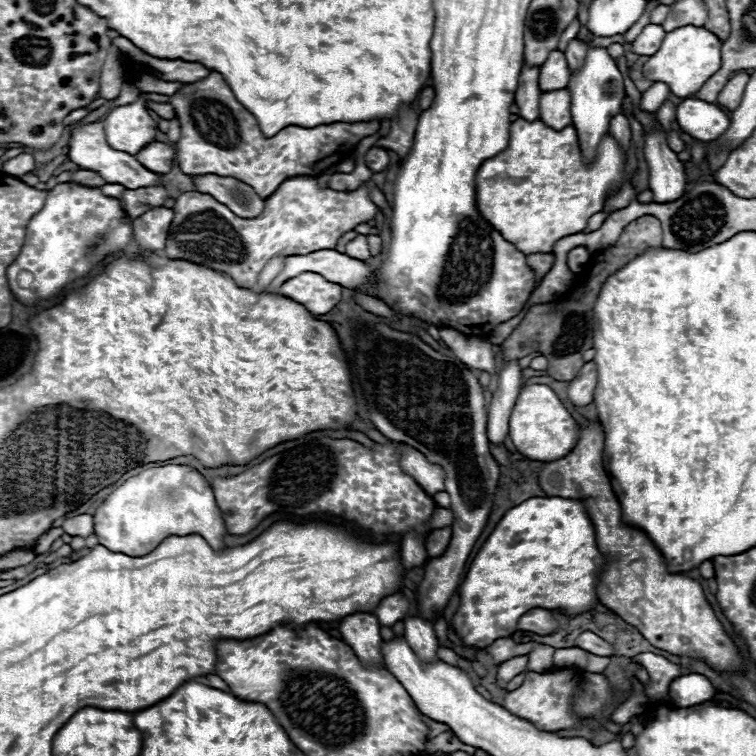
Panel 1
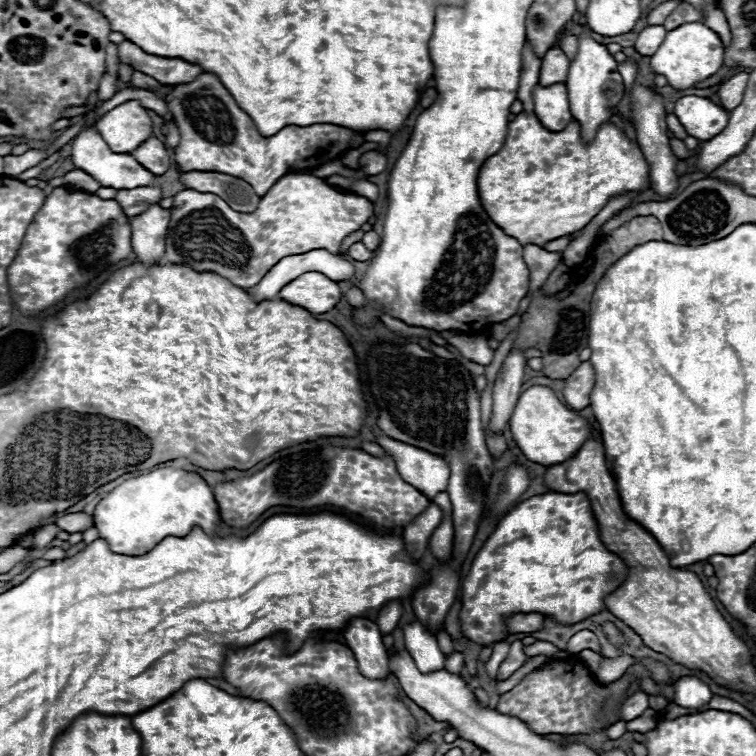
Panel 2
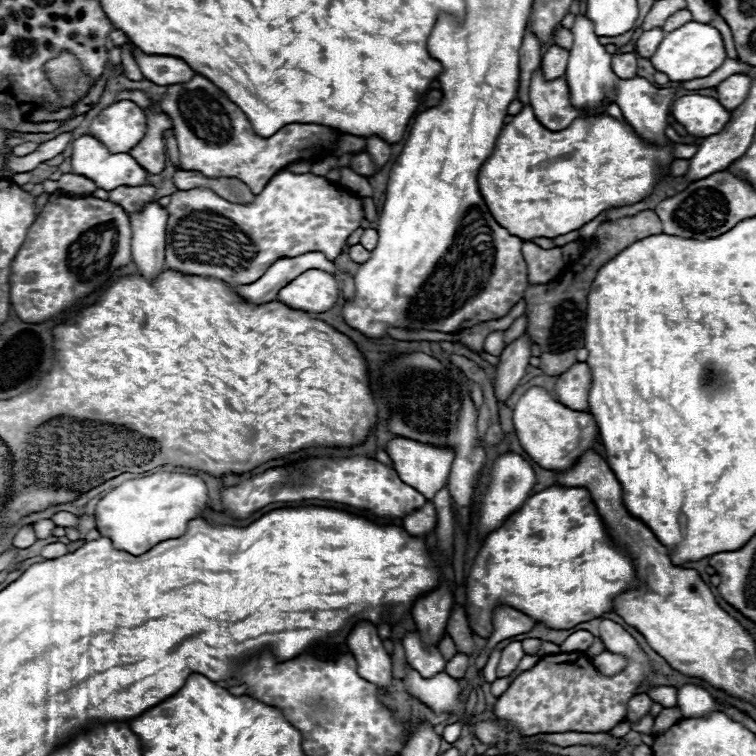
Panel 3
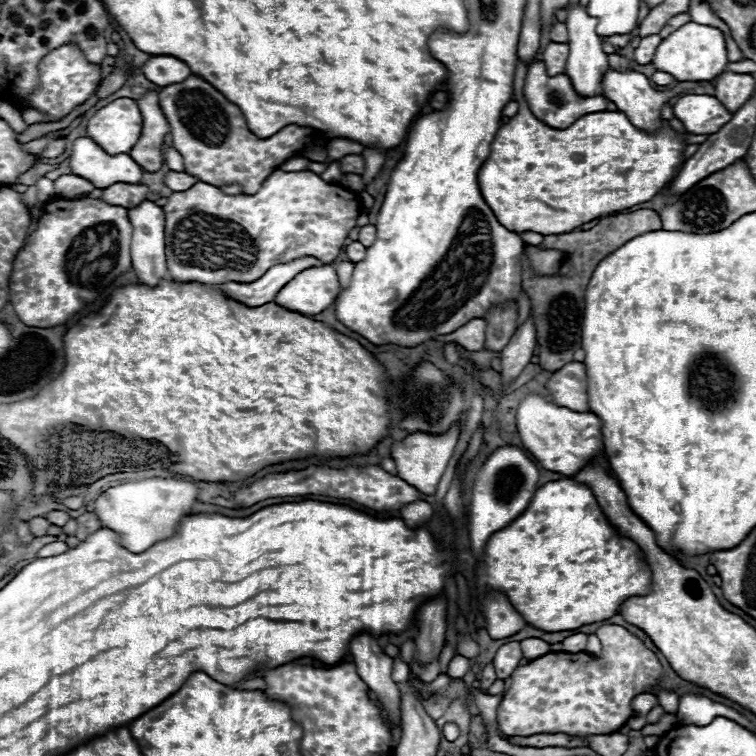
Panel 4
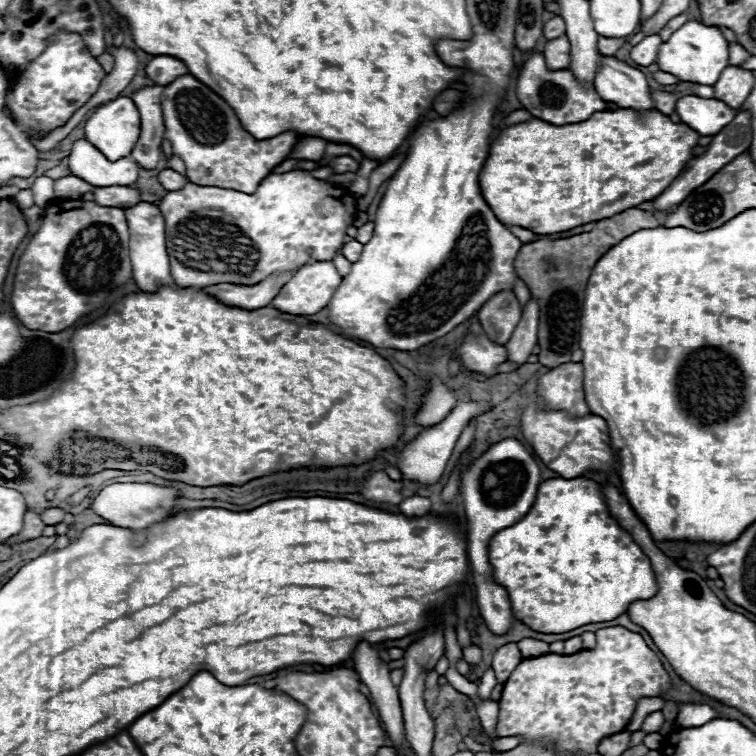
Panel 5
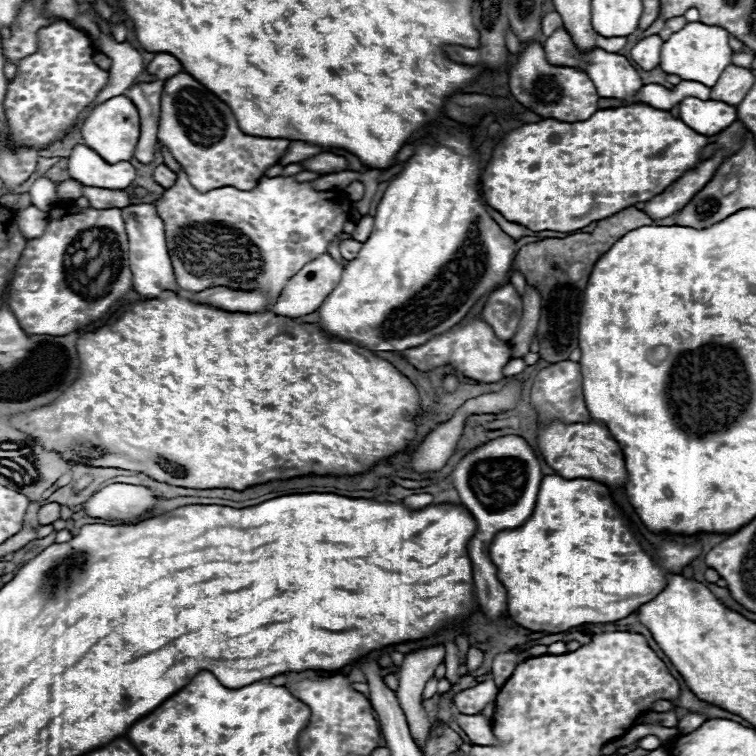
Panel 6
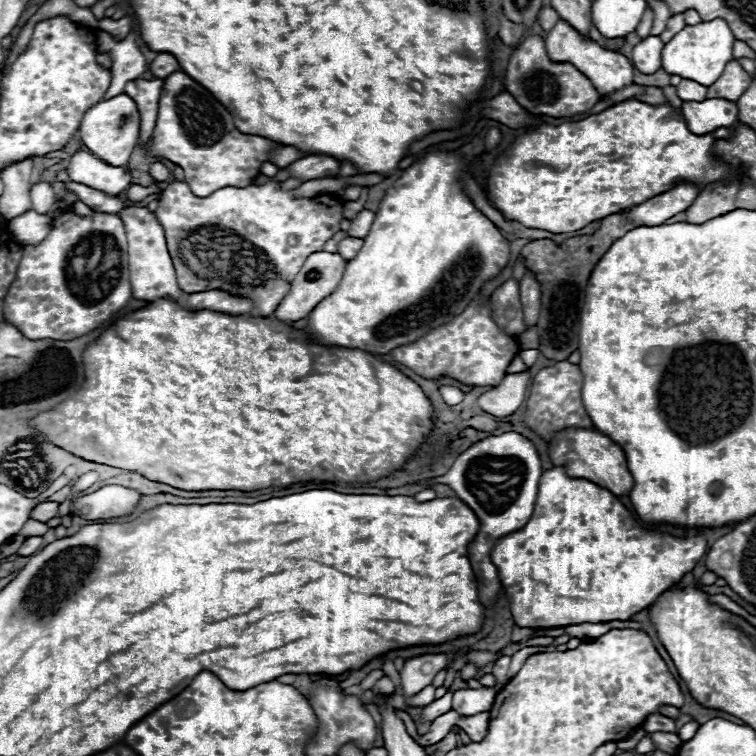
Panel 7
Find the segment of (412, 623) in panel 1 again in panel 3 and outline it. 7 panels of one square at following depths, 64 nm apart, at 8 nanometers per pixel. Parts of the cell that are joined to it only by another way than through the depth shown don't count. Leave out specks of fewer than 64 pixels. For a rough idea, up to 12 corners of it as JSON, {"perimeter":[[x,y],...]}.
{"perimeter":[[418,632],[406,634],[406,662],[432,678],[446,662],[438,648],[426,650]]}

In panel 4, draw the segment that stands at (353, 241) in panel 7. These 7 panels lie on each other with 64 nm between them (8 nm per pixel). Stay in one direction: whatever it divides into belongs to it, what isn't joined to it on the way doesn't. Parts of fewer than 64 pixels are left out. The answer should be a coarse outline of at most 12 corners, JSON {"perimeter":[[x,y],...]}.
{"perimeter":[[350,242],[346,254],[352,262],[360,262],[366,254],[360,242]]}

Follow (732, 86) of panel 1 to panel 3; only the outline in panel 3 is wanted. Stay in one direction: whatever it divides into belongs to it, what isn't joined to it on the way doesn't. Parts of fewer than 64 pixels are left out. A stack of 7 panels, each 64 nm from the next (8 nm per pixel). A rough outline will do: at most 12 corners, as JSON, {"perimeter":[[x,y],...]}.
{"perimeter":[[732,74],[716,86],[720,104],[732,112],[744,102],[752,78]]}

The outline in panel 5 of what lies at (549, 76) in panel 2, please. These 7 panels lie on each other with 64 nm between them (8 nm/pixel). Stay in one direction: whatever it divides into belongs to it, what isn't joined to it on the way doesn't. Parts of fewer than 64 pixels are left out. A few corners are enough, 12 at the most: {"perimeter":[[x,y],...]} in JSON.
{"perimeter":[[566,36],[548,40],[544,58],[550,70],[570,66]]}

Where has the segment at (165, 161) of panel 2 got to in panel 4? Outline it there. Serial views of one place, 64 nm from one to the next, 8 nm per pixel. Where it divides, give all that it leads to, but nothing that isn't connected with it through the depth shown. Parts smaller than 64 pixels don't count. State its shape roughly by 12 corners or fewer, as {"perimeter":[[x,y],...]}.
{"perimeter":[[158,92],[136,102],[144,124],[130,156],[146,172],[164,162],[164,136],[170,132]]}

